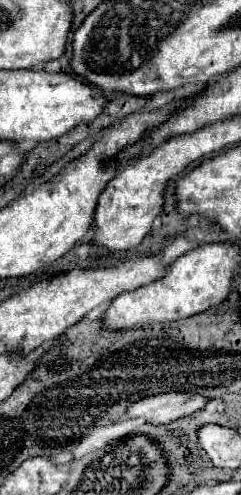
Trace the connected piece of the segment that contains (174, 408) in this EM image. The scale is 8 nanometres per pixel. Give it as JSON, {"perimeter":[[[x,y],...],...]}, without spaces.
{"perimeter":[[[161,393],[157,397],[145,397],[145,401],[135,401],[129,405],[129,417],[143,417],[147,423],[165,425],[185,415],[193,415],[203,409],[205,399],[197,393]]]}

